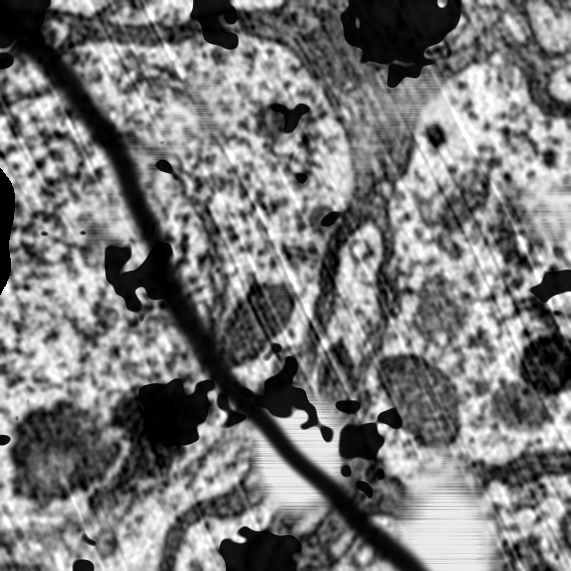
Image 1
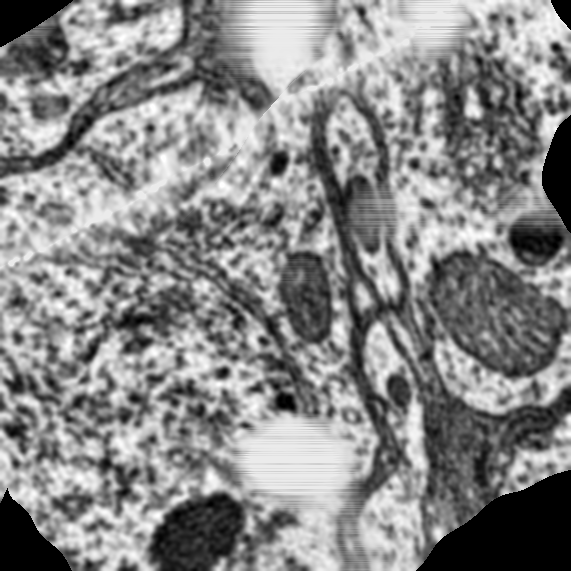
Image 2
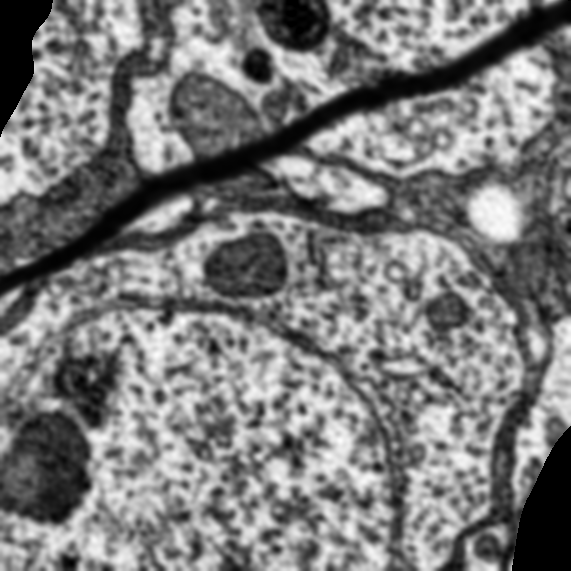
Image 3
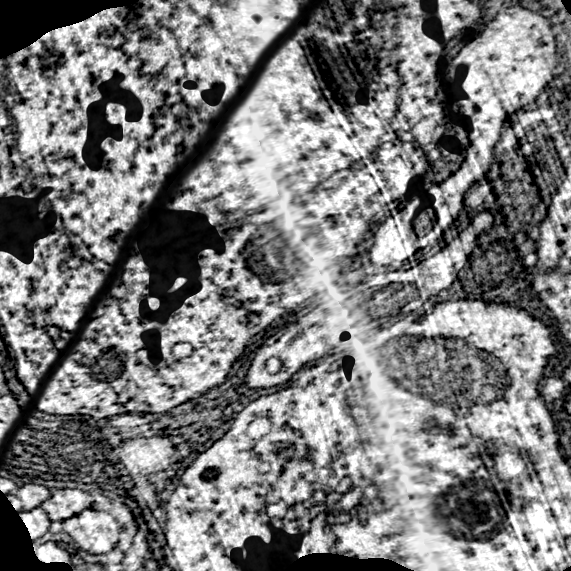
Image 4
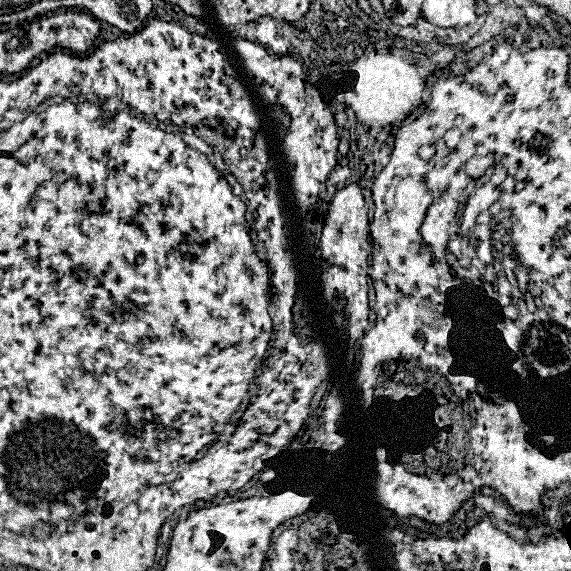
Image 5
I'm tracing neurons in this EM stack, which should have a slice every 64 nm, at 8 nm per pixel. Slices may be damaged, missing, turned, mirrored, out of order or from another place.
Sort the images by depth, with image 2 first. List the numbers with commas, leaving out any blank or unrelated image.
2, 5, 3, 4, 1

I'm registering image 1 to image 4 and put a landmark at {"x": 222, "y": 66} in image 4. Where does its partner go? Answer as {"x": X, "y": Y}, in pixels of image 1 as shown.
{"x": 96, "y": 298}

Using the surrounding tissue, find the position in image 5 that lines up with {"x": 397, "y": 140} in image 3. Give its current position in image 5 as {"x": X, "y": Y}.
{"x": 404, "y": 194}

